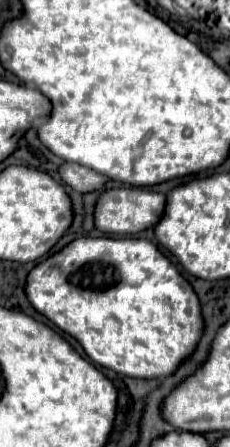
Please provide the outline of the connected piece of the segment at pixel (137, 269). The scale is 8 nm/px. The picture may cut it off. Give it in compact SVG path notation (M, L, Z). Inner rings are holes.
M80 237L30 271L26 295L38 313L76 337L94 363L128 377L162 379L176 373L176 369L194 355L204 333L202 305L192 285L168 257L146 239Z

